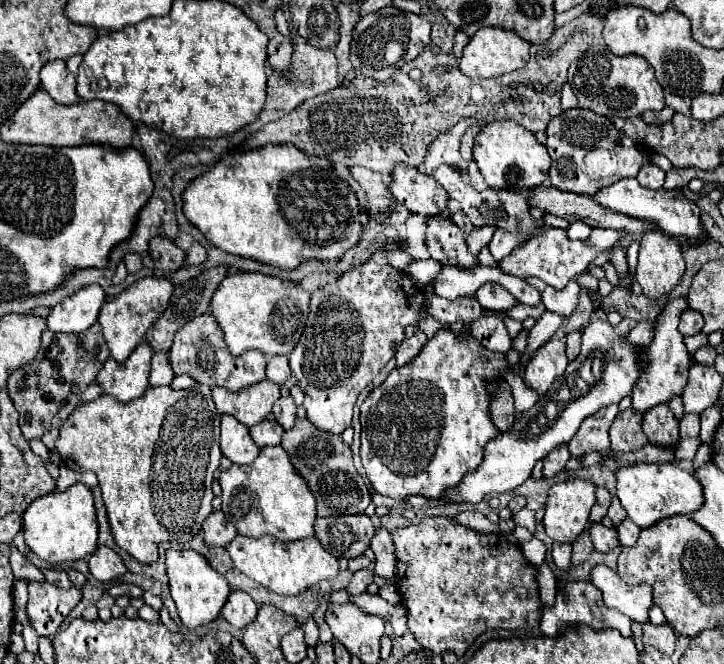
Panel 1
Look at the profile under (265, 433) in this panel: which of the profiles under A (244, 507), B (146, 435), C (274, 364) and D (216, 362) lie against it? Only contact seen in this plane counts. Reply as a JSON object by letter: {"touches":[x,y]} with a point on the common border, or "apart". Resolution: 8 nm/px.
{"A":{"touches":[269,445]},"B":"apart","C":"apart","D":"apart"}

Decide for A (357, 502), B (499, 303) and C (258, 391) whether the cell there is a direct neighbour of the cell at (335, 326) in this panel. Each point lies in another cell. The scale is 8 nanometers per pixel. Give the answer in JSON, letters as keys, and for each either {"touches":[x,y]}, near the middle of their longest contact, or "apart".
{"A":{"touches":[321,429]},"B":{"touches":[479,303]},"C":"apart"}

